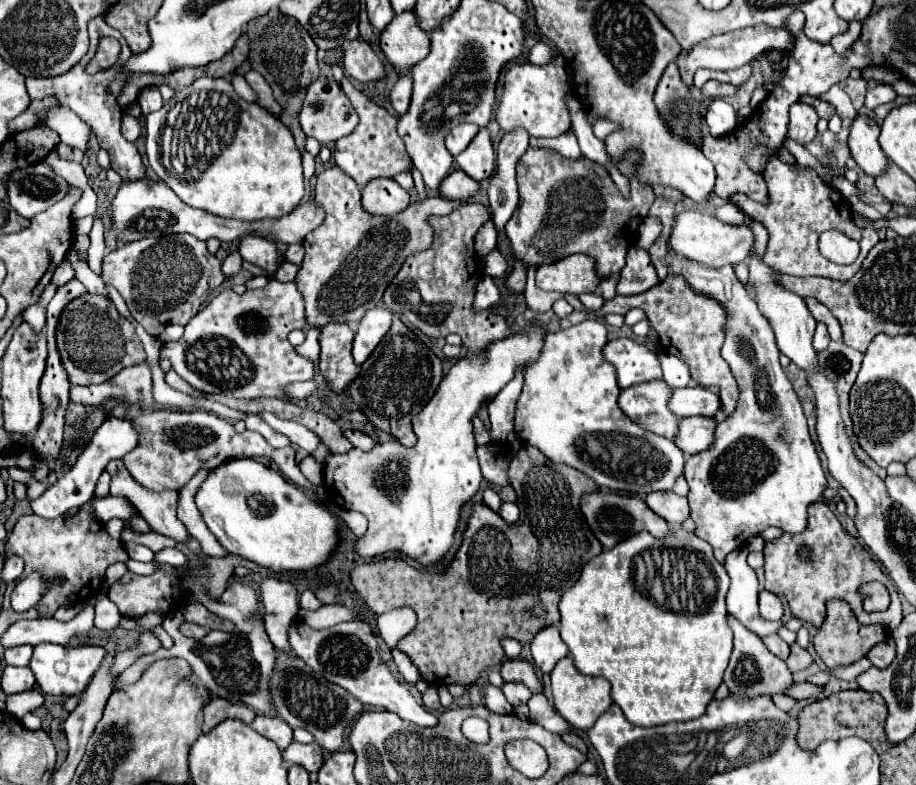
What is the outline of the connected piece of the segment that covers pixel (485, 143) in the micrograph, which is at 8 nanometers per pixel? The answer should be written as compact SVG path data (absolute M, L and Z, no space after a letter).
M481 128L471 144L463 150L463 154L455 156L455 162L475 180L491 178L495 172L495 150L489 138L489 130Z

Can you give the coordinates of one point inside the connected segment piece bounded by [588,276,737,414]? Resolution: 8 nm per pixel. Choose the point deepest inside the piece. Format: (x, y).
(690, 326)

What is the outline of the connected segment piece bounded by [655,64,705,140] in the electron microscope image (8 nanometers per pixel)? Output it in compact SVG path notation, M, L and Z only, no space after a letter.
M669 64L655 92L655 104L663 120L689 140L699 138L699 120L705 110L699 100L693 100L689 88L681 82L677 64Z

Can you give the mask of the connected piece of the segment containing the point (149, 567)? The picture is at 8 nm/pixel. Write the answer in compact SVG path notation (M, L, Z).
M129 560L127 562L129 566L129 572L135 572L135 574L153 574L159 570L159 566L155 562L149 562L149 564L143 564L143 562L135 562L135 560Z

